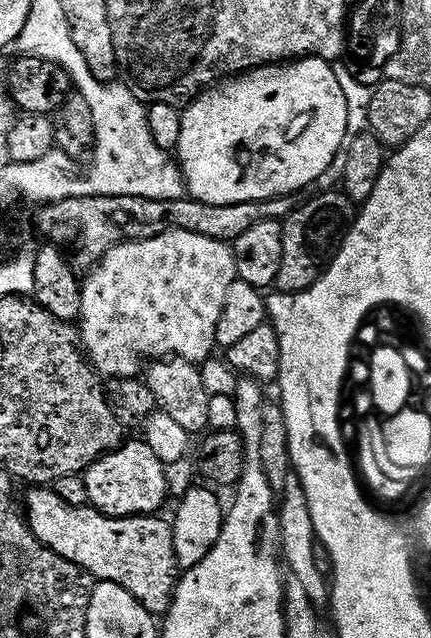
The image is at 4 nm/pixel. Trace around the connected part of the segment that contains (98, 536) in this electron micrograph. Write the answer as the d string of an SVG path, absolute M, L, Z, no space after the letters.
M31 487L28 490L27 505L25 501L27 525L42 545L49 547L57 555L77 563L86 573L91 574L92 578L111 581L115 585L125 587L153 615L166 614L171 608L171 598L175 592L177 574L181 566L175 558L171 525L163 522L162 516L107 517L94 507L82 509L79 505L67 505L61 494L54 493L54 488Z

